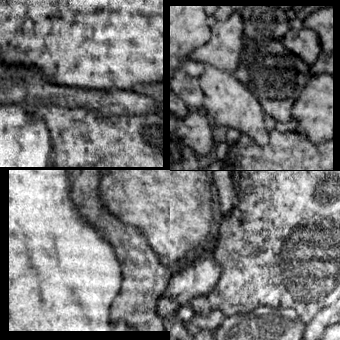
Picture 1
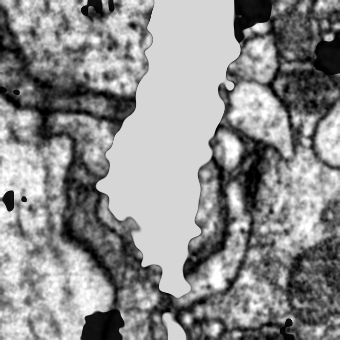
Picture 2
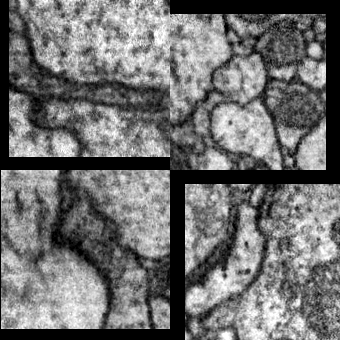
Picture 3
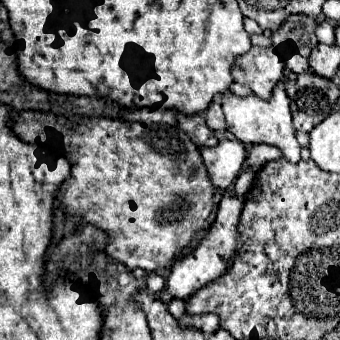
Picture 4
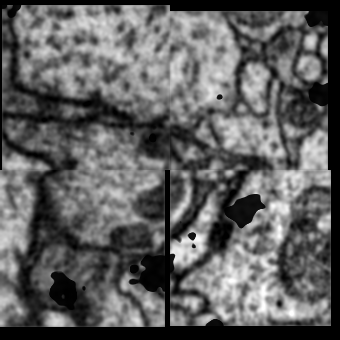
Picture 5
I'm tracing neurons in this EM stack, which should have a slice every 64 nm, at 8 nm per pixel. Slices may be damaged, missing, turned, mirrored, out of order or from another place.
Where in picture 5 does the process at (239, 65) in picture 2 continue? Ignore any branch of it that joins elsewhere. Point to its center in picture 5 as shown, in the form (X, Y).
(255, 77)

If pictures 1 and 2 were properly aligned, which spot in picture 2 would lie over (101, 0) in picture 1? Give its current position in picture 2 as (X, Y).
(137, 9)

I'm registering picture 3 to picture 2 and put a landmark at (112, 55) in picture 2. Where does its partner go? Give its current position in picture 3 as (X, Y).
(121, 42)

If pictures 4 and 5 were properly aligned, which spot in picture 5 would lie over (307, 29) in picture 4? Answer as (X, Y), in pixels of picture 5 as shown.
(295, 39)

